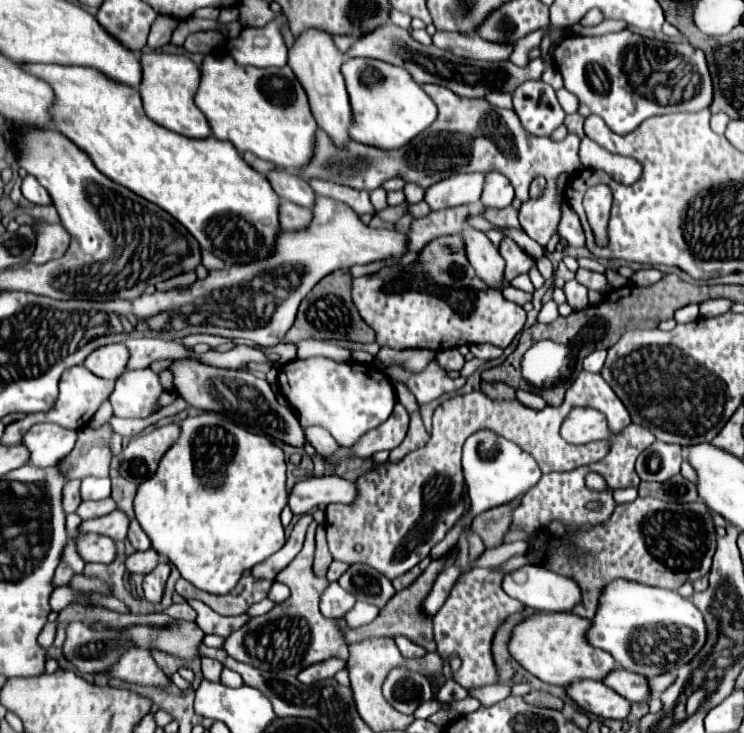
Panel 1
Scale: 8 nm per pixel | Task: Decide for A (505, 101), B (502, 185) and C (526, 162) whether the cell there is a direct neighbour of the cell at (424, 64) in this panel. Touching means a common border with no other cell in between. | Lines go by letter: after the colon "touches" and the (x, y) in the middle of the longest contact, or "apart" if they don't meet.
A: touches (497, 91)
B: apart
C: touches (452, 90)

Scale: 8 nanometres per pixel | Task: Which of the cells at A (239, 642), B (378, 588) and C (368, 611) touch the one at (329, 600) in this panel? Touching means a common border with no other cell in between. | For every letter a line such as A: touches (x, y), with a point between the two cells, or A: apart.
A: touches (319, 602)
B: touches (346, 590)
C: touches (348, 610)

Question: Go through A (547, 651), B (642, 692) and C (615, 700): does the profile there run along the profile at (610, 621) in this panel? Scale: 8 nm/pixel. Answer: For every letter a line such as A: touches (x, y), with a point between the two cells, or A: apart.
A: touches (598, 647)
B: touches (632, 671)
C: apart

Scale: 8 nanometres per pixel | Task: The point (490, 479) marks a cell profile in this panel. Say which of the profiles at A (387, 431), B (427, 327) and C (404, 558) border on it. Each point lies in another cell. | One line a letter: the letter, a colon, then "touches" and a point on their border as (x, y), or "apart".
A: apart
B: apart
C: touches (502, 437)

